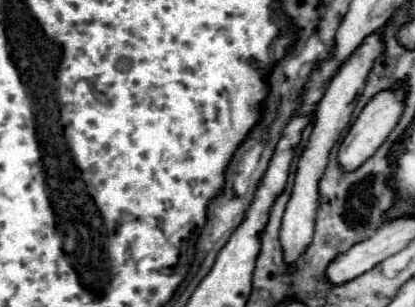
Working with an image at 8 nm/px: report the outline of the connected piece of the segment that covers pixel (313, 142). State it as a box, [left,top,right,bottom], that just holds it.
[279,33,381,259]

